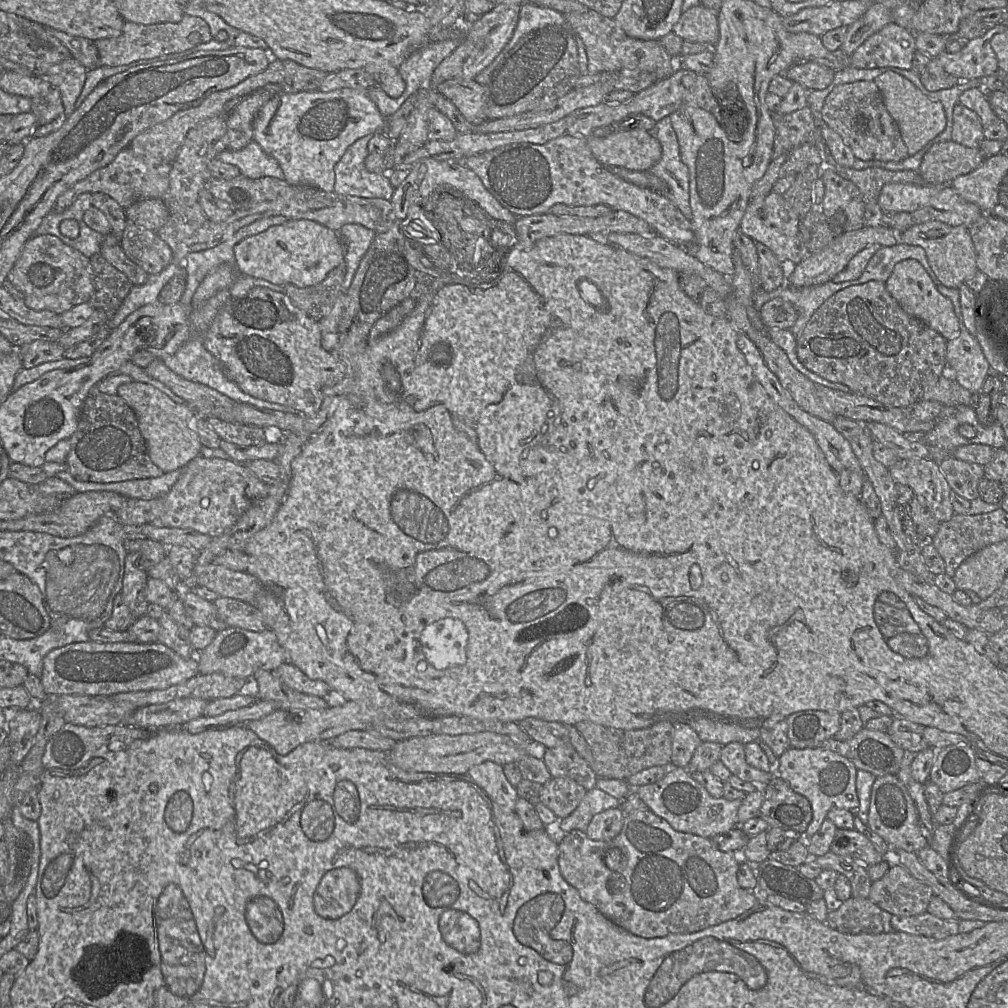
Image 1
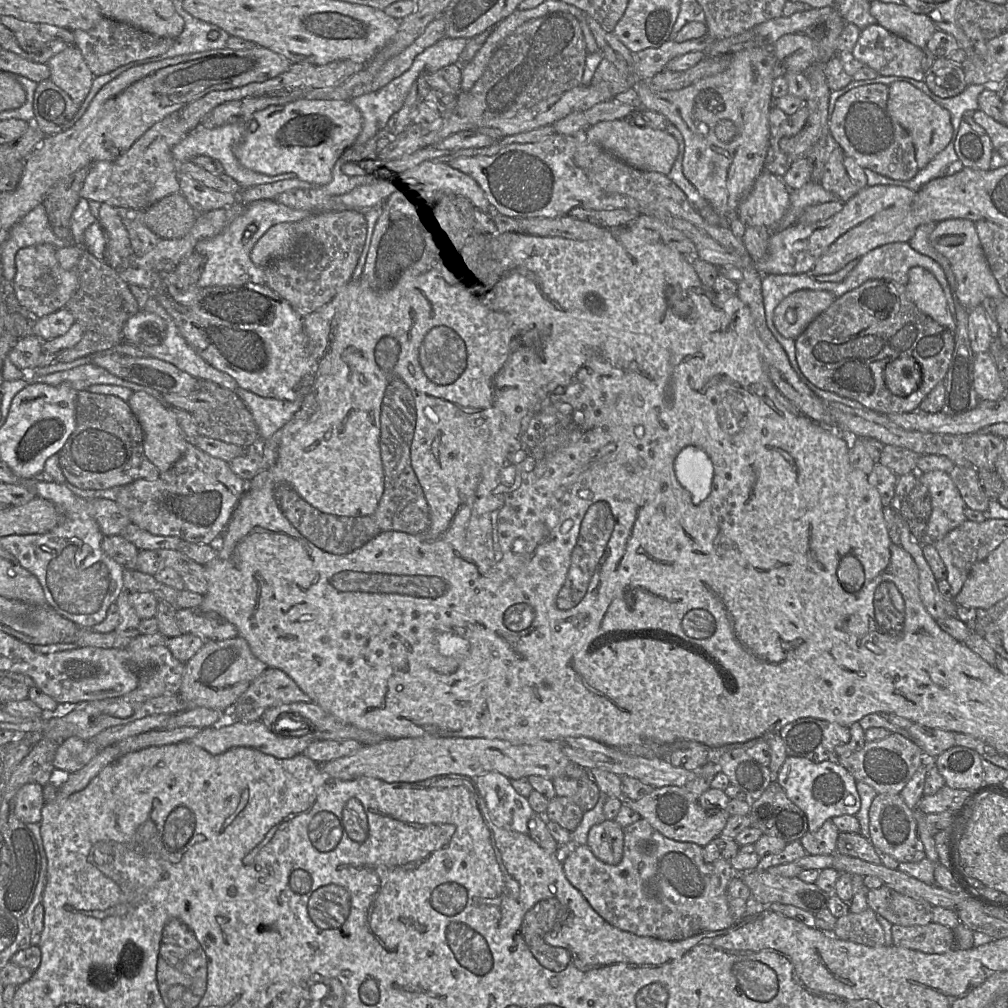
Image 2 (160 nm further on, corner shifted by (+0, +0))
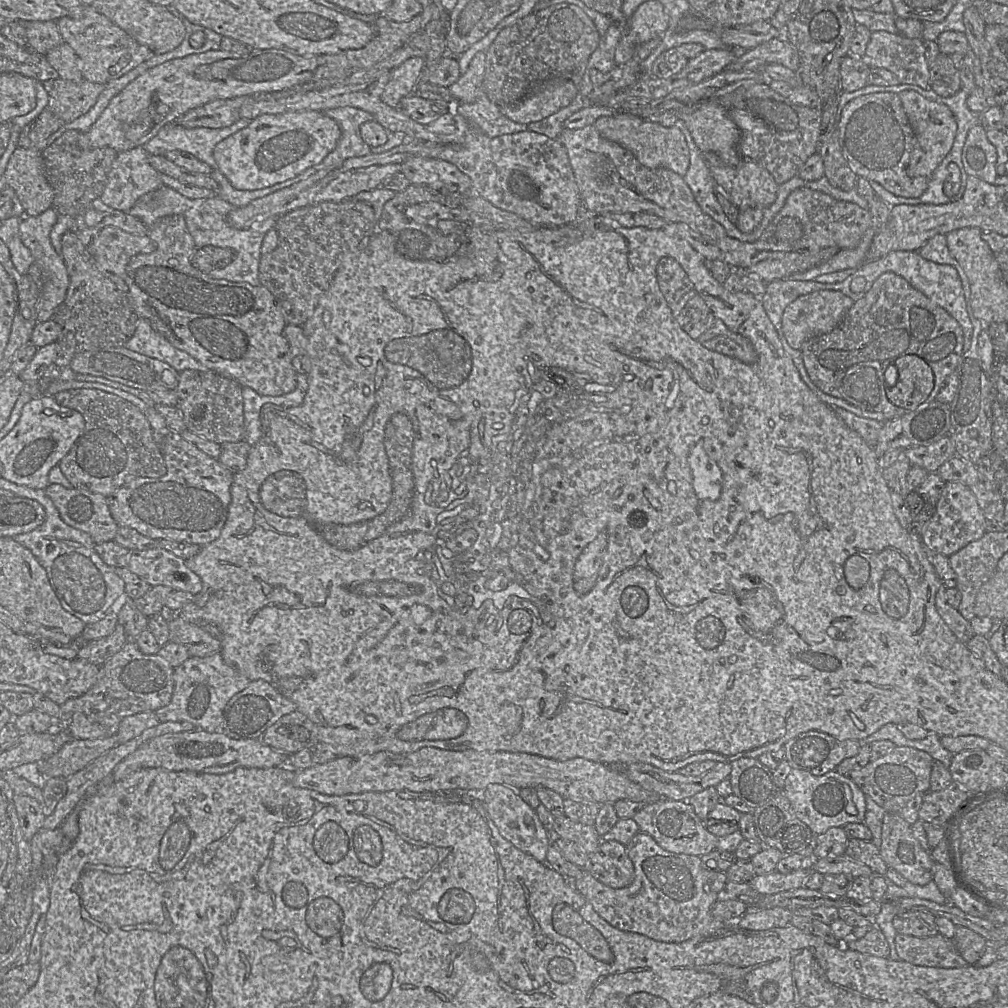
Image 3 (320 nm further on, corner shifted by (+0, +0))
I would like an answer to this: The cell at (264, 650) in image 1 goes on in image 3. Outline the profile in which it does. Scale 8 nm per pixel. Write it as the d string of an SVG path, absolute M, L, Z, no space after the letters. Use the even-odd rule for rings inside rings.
M220 652L206 657L189 657L173 672L174 689L168 705L155 711L160 722L187 721L197 729L216 732L228 701L248 686L250 680L227 665Z

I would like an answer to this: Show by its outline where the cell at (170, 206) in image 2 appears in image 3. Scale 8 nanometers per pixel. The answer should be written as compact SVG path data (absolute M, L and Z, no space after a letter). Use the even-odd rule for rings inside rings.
M180 214L159 219L149 229L148 236L156 243L156 250L132 257L126 268L130 303L139 318L147 319L151 327L174 347L191 355L210 371L234 380L242 387L250 387L266 396L292 392L297 385L297 372L292 365L289 343L283 335L287 322L273 294L262 285L213 279L194 268L191 257L196 246L185 218Z

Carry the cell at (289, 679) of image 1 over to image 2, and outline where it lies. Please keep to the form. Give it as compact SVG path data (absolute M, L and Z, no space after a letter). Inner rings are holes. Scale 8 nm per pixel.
M267 667L230 708L226 719L253 722L260 720L271 707L310 701L310 697L284 671Z

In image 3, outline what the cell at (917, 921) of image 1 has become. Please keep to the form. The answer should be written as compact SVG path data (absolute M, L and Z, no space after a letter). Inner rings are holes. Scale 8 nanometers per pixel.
M897 933L895 943L900 959L914 965L937 968L970 965L957 951L953 939L941 933L926 938Z

